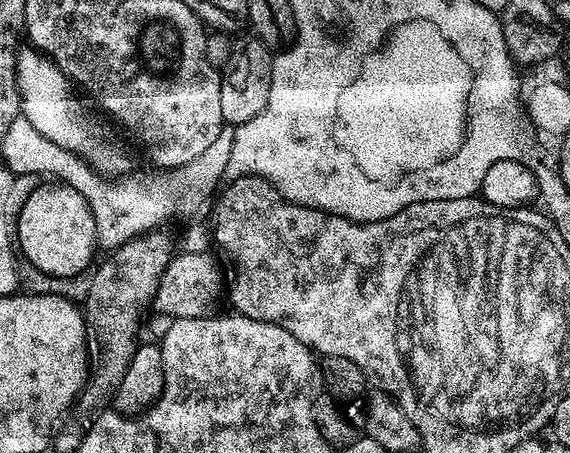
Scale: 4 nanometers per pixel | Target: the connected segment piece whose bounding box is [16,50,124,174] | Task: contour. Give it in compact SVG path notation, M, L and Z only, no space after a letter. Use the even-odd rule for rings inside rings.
M21 51L16 58L16 81L20 87L22 116L50 142L58 142L62 150L70 150L75 156L83 156L85 162L101 174L120 174L124 160L112 153L112 136L104 124L84 113L84 104L75 96L74 85L64 71L43 52ZM118 172L118 173L112 173Z

